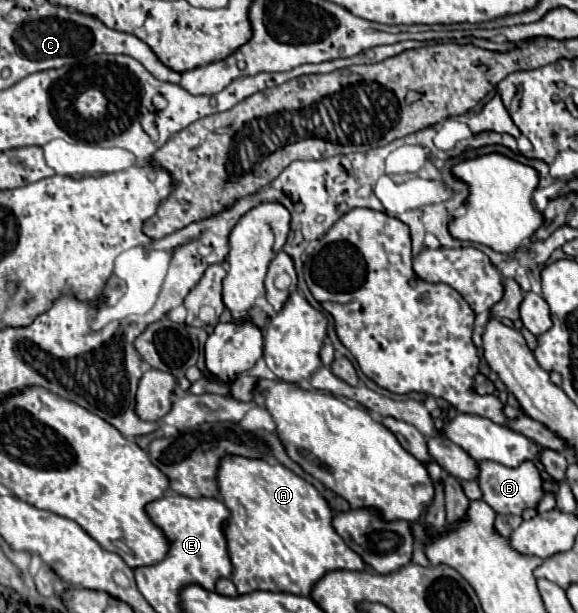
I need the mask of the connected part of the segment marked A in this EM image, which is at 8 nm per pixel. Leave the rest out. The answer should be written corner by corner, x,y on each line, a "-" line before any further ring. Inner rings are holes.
225,456
219,466
219,490
225,506
231,510
231,518
225,528
227,546
233,562
233,584
239,594
251,594
257,590
289,592
297,596
309,596
315,584
327,574
337,570
369,570
363,558
353,552
343,538
333,530
333,512
327,500
317,488
281,464
269,464
265,460
247,460
239,456

